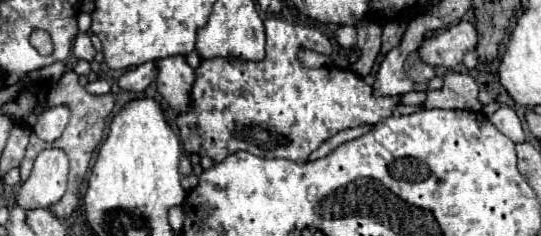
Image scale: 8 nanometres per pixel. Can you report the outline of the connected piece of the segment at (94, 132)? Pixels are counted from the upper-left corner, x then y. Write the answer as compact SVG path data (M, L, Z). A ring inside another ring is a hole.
M67 70L67 72L61 76L59 82L49 84L49 88L47 88L47 102L49 102L51 106L59 106L59 104L67 106L67 108L71 110L69 124L67 124L65 132L61 134L61 138L57 138L55 142L43 142L43 140L39 140L39 138L31 132L31 140L29 140L25 158L23 158L23 162L21 162L19 168L21 168L21 178L25 178L25 174L29 174L29 168L31 168L33 160L37 158L37 154L39 154L41 150L45 150L45 148L61 148L61 150L65 150L65 154L69 156L69 186L67 186L65 196L63 196L59 202L51 204L49 210L51 210L57 218L69 218L69 216L73 214L75 206L79 204L79 188L81 188L83 178L85 178L85 174L87 174L87 170L89 170L89 162L91 162L91 158L93 158L93 152L97 150L99 142L103 140L105 120L107 120L107 116L111 114L115 102L113 102L113 96L111 96L111 94L91 96L91 94L79 84L79 76L77 76L73 70Z

